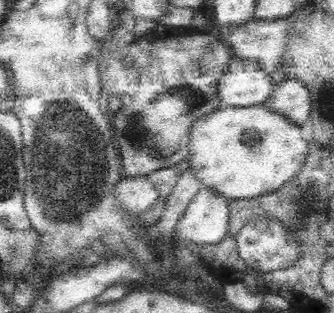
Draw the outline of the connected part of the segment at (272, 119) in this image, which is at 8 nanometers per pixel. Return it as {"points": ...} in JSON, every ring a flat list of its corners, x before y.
{"points":[[263,105,252,107,222,106,220,109,195,119,190,125,189,168,198,182,225,199,253,199,265,193,277,191,299,171,309,151,309,142,303,138,301,125,283,118]]}

